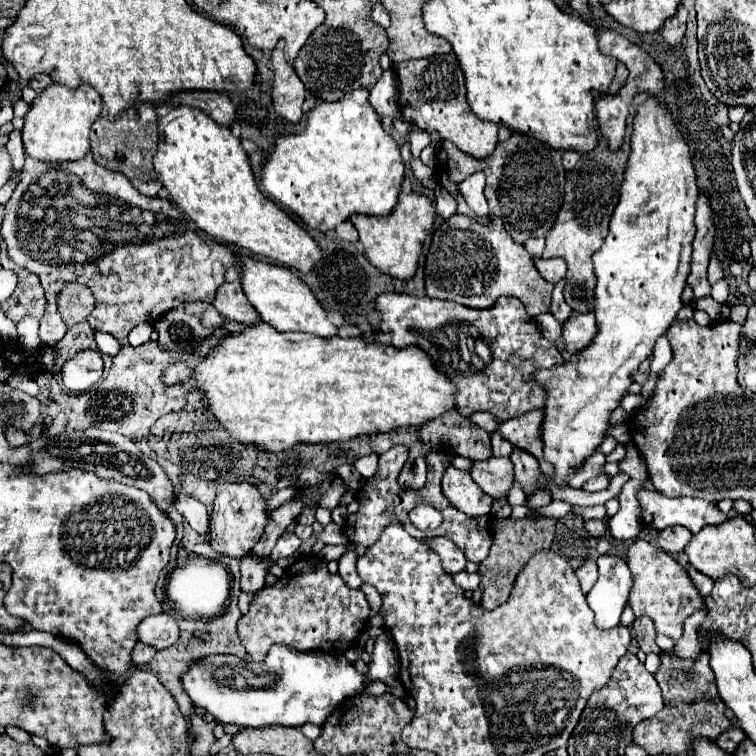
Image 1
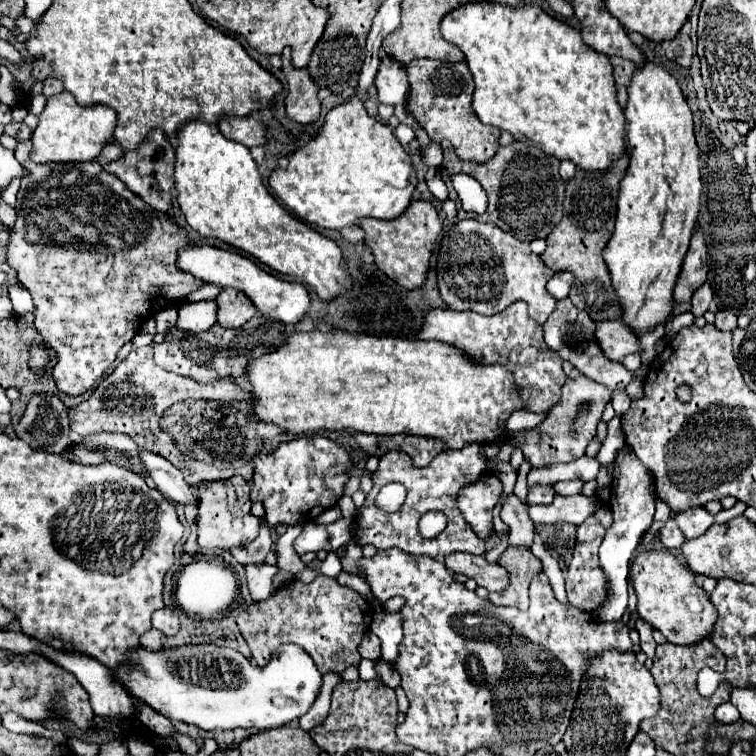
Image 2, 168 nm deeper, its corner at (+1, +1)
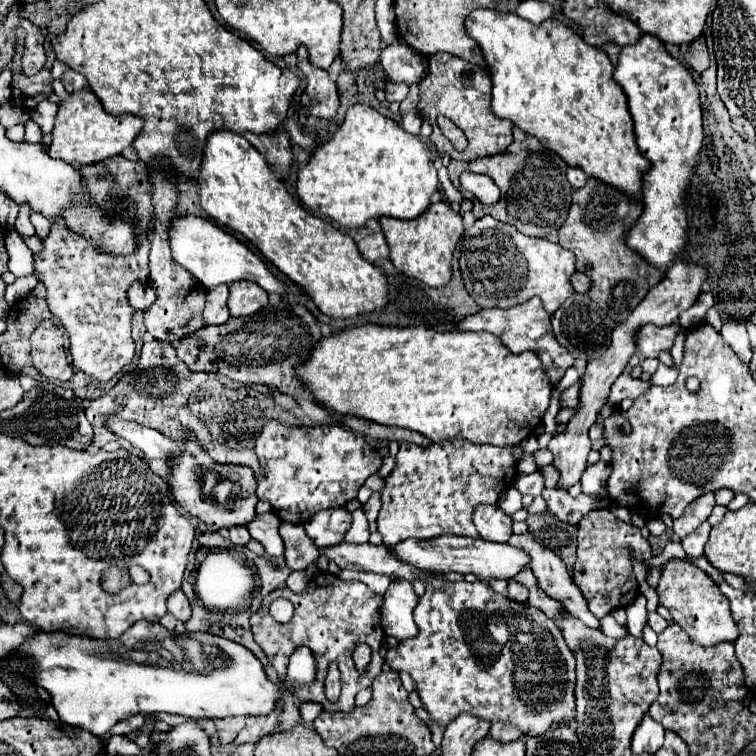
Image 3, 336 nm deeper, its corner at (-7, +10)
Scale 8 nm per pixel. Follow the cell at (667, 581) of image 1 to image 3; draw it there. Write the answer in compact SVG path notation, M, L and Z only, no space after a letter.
M672 558L662 566L660 582L656 586L656 594L660 598L660 606L668 608L672 620L694 640L696 644L718 644L718 642L734 642L738 636L738 628L730 616L728 600L720 592L718 584L702 572L688 558Z

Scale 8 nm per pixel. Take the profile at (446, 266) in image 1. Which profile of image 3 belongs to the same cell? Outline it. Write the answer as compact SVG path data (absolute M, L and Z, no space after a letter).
M482 216L466 228L460 250L460 272L464 286L480 308L512 308L532 296L540 296L548 314L556 312L574 292L568 276L574 272L574 254L546 238L530 238L514 226Z

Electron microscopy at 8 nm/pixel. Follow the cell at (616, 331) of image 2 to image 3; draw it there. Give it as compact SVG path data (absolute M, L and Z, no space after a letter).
M644 324L638 328L634 340L636 340L636 352L640 358L658 358L662 350L670 350L676 332L680 330L680 324L670 324L670 326L654 326L654 324Z

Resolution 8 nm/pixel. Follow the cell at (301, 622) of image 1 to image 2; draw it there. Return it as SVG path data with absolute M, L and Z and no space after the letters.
M318 577L310 585L290 583L270 599L250 605L238 615L238 627L246 639L252 657L260 667L268 665L272 653L284 643L300 645L316 663L322 675L342 675L346 667L362 661L358 645L372 621L370 603L356 591L342 587L332 577Z

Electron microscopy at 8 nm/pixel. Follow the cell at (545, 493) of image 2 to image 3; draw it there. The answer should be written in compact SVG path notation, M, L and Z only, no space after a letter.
M544 488L542 490L542 498L546 500L548 504L548 510L562 522L570 522L570 524L578 524L580 518L584 514L588 514L590 510L596 510L596 508L608 508L608 498L604 498L604 502L598 502L596 496L586 496L586 494L580 494L576 498L570 498L570 494L566 490L560 490L560 488Z

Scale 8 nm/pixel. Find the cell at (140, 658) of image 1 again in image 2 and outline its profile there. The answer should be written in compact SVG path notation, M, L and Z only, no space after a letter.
M150 629L150 631L146 631L146 635L142 637L142 645L144 645L144 647L152 647L152 649L162 649L162 639L164 639L164 633L162 633L162 631Z

